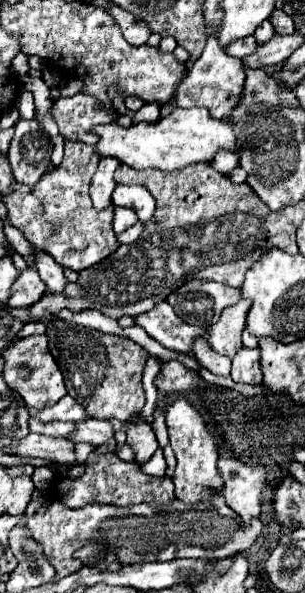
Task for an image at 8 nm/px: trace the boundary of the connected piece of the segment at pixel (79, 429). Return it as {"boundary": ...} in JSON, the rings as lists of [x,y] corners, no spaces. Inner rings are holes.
{"boundary":[[[87,419],[87,421],[79,421],[75,423],[75,431],[67,435],[69,441],[79,443],[79,441],[87,441],[87,443],[95,443],[95,445],[103,445],[107,439],[113,437],[113,429],[109,421],[99,421],[99,419]]]}

